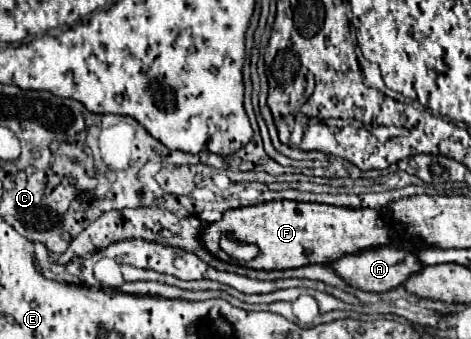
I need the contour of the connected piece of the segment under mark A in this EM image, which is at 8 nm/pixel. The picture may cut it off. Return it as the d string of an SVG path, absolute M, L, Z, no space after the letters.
M376 247L376 249L356 253L356 255L346 255L338 261L334 261L332 267L336 269L336 273L348 285L358 287L362 291L374 291L374 293L396 289L398 285L406 283L408 277L412 277L412 275L416 275L418 271L424 269L420 259L416 259L416 253L402 251L402 249L396 249L396 247Z

